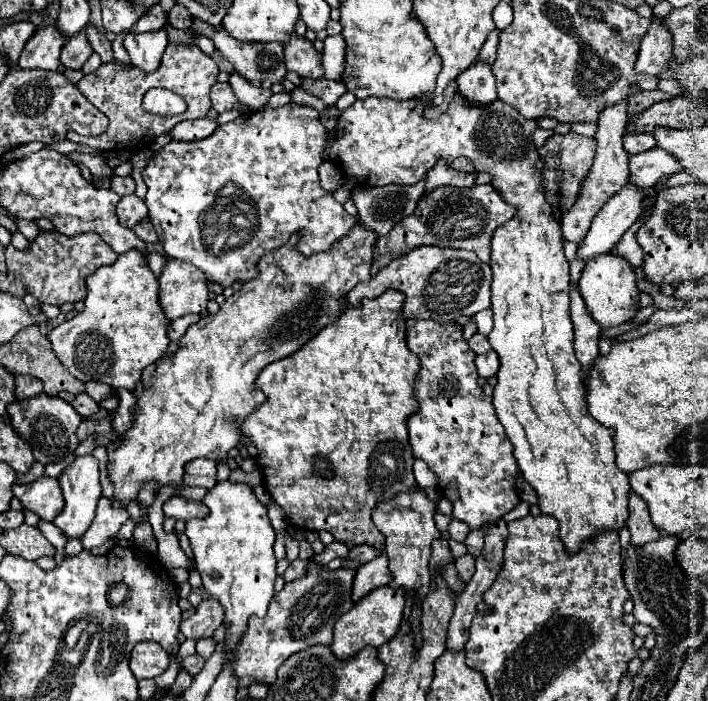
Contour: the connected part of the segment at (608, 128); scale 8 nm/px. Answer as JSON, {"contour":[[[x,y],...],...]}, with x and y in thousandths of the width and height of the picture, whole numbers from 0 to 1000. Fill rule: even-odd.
{"contour":[[[893,123],[887,137],[879,140],[873,148],[867,151],[859,151],[847,168],[845,168],[845,191],[839,194],[842,203],[845,203],[845,214],[842,214],[842,225],[839,225],[839,234],[833,240],[833,248],[828,251],[825,257],[825,268],[819,271],[819,282],[814,285],[814,291],[802,300],[802,305],[794,311],[794,337],[797,342],[802,345],[811,345],[811,348],[819,348],[828,337],[828,328],[833,325],[833,317],[836,311],[845,305],[845,300],[856,291],[856,285],[870,277],[887,257],[890,251],[890,243],[887,243],[887,234],[890,234],[890,220],[881,214],[879,208],[879,194],[881,194],[881,183],[884,183],[884,151],[887,151],[887,143],[893,137],[898,137],[901,131],[907,131],[901,123]]]}

